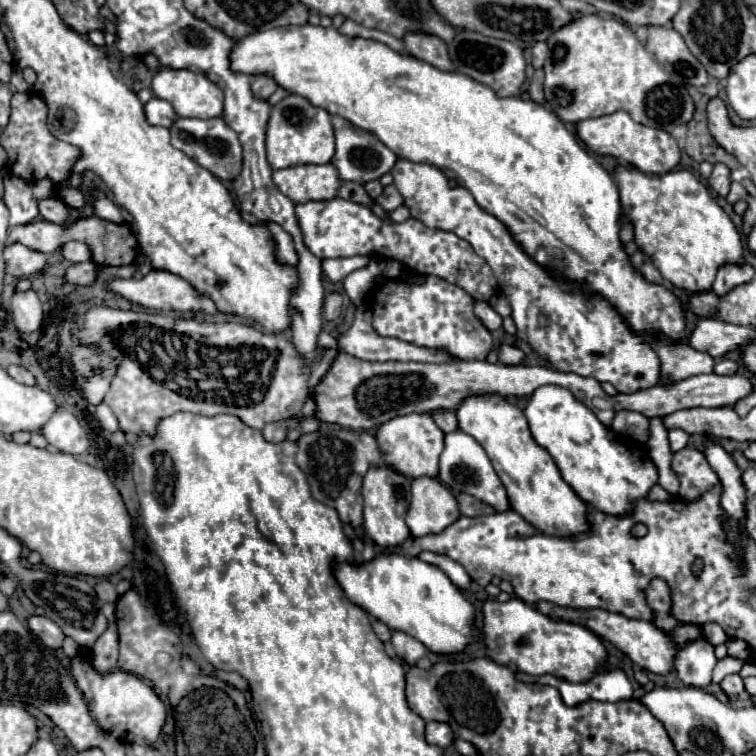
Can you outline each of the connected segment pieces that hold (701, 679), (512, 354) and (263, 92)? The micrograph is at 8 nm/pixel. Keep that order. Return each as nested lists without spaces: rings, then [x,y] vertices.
[[[696,639],[684,647],[684,651],[678,651],[674,657],[674,675],[688,687],[700,687],[704,689],[712,681],[712,669],[716,665],[714,647],[706,639]]]
[[[500,343],[498,345],[498,361],[504,365],[520,365],[526,359],[526,353],[516,347],[516,345],[508,345],[508,343]]]
[[[254,75],[252,77],[252,89],[258,97],[268,99],[278,89],[278,83],[270,75]]]

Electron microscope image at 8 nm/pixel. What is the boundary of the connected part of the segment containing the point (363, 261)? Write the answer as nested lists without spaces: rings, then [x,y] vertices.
[[[350,257],[350,259],[324,259],[322,261],[322,271],[330,281],[342,281],[348,273],[362,269],[368,265],[368,257]]]

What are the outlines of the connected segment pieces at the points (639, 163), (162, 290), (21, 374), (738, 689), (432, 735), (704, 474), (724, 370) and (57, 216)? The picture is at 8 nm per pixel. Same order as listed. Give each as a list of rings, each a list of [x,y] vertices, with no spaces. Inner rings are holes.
[[[616,111],[610,115],[596,117],[596,119],[584,119],[576,125],[576,133],[586,143],[586,147],[592,149],[594,153],[618,157],[638,167],[644,173],[654,173],[654,175],[668,173],[676,167],[676,163],[680,163],[680,147],[666,131],[650,129],[650,127],[636,123],[626,111]]]
[[[152,269],[148,275],[144,275],[142,279],[112,279],[110,281],[110,289],[120,293],[122,297],[126,297],[132,303],[140,303],[148,309],[158,309],[158,311],[178,311],[178,313],[186,313],[186,311],[204,311],[208,315],[216,315],[216,305],[208,295],[198,293],[188,281],[184,281],[182,277],[168,273],[168,271],[158,271]]]
[[[8,365],[8,367],[6,367],[6,371],[8,371],[8,375],[10,375],[12,379],[16,379],[18,383],[24,383],[24,385],[36,385],[34,375],[32,375],[30,371],[26,371],[24,367],[18,367],[18,365]]]
[[[726,675],[720,683],[720,687],[724,689],[724,693],[728,697],[734,697],[734,695],[740,695],[744,693],[744,683],[742,683],[742,677],[740,675]]]
[[[430,721],[430,723],[426,723],[426,741],[430,745],[438,745],[438,747],[446,749],[452,745],[454,735],[452,735],[452,729],[448,727],[448,723]]]
[[[686,447],[678,453],[674,453],[672,469],[680,477],[680,497],[682,499],[698,499],[708,487],[714,487],[718,483],[718,475],[708,465],[702,451]]]
[[[722,359],[720,363],[716,363],[714,367],[714,373],[718,375],[734,375],[738,369],[738,363],[736,361],[730,361],[730,359]]]
[[[60,197],[40,199],[38,209],[46,221],[52,221],[52,223],[66,223],[68,221],[68,207]]]

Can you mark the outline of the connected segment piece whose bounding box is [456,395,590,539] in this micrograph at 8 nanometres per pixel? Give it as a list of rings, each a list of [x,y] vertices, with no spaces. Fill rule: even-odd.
[[[474,395],[468,397],[456,411],[460,429],[472,435],[490,457],[498,477],[502,479],[512,509],[524,517],[532,527],[552,537],[576,537],[590,531],[588,505],[574,493],[574,489],[562,479],[550,453],[540,447],[530,429],[524,413],[510,405],[500,395]]]

